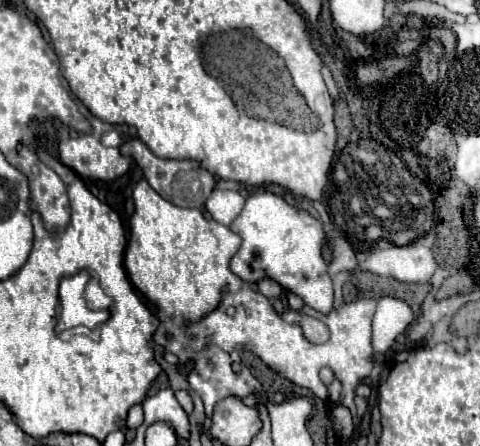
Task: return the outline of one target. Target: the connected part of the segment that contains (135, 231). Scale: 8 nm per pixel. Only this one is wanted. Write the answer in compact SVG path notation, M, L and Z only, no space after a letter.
M146 180L136 182L134 186L134 204L136 212L130 220L130 235L124 256L124 266L134 286L160 310L160 328L154 334L154 342L164 346L168 352L174 352L182 366L190 366L190 372L186 374L192 390L202 398L206 416L212 416L212 408L218 400L237 396L241 399L256 394L260 400L256 404L256 410L260 410L260 418L270 418L266 404L264 404L264 390L260 390L258 380L252 378L250 370L246 370L240 360L242 352L252 352L260 356L260 360L272 368L278 376L294 382L296 386L304 386L312 390L318 398L324 400L324 384L318 376L320 368L346 368L336 370L336 374L370 374L372 366L368 358L372 358L372 316L374 316L374 302L372 300L356 300L356 302L344 302L342 290L336 290L334 294L334 310L324 316L314 312L312 308L306 308L304 312L310 316L318 316L324 324L330 328L330 340L322 346L310 344L302 330L298 326L290 326L274 312L270 300L254 292L250 284L234 276L230 272L230 258L238 250L238 234L234 234L228 226L218 224L216 220L206 220L200 208L180 208L172 202L164 200L160 194L156 194Z

